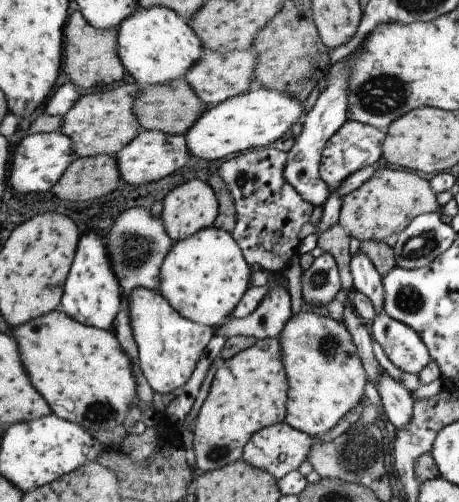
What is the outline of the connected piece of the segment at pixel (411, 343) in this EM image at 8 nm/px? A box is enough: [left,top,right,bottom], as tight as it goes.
[370,312,430,375]

